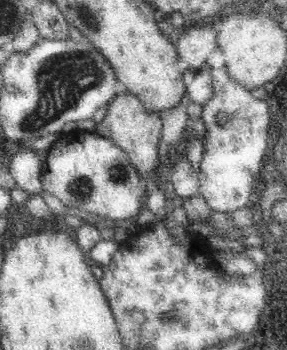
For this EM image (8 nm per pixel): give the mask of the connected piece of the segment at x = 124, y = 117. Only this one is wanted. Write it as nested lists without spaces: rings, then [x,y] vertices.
[[[126,92],[119,94],[110,102],[105,117],[96,124],[96,133],[103,138],[111,139],[123,149],[123,152],[127,153],[128,160],[135,165],[136,172],[149,185],[147,174],[157,168],[155,162],[157,162],[157,148],[159,148],[162,126],[163,121],[159,114],[149,114],[139,98],[133,93]]]

